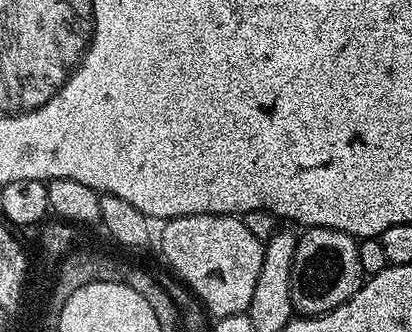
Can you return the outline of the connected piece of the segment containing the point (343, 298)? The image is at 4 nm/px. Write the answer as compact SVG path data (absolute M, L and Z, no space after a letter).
M309 227L296 240L292 262L290 301L297 316L321 315L354 297L364 284L364 259L355 235L347 235L329 227Z

